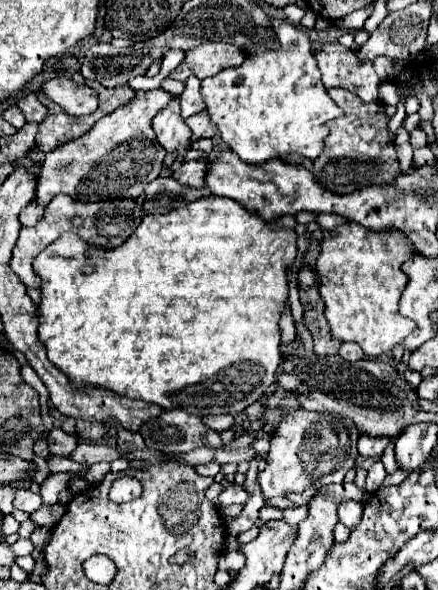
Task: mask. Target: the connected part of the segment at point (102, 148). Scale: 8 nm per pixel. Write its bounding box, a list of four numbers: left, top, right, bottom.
[37,90,171,208]

